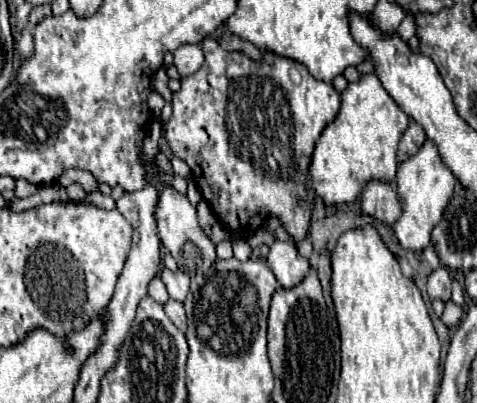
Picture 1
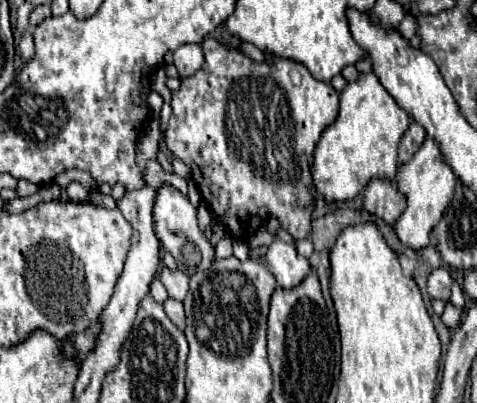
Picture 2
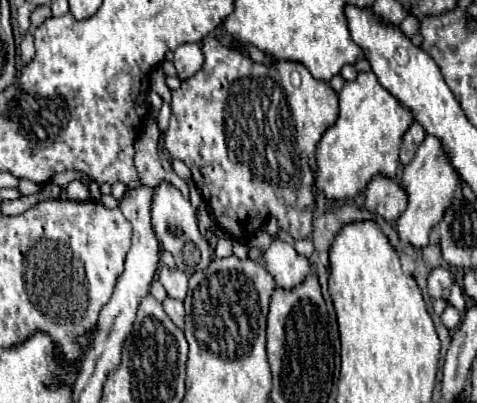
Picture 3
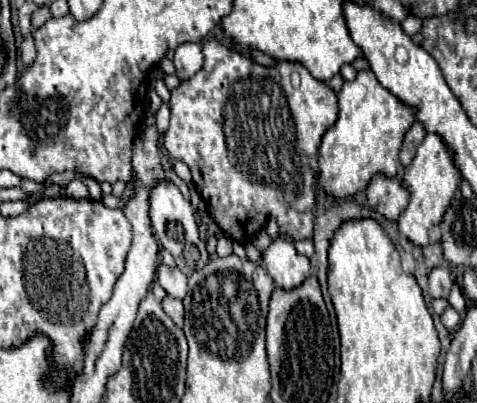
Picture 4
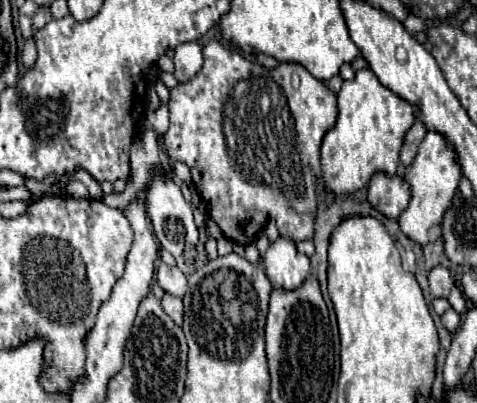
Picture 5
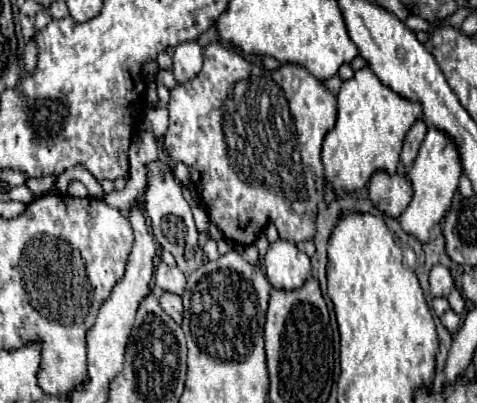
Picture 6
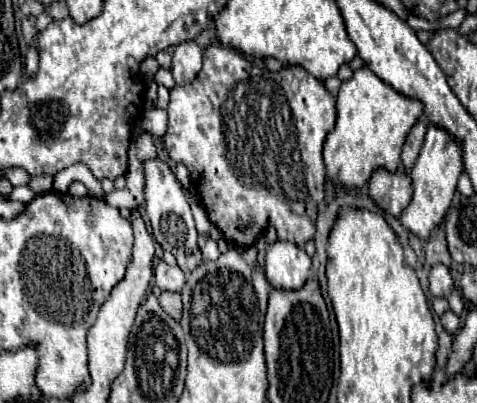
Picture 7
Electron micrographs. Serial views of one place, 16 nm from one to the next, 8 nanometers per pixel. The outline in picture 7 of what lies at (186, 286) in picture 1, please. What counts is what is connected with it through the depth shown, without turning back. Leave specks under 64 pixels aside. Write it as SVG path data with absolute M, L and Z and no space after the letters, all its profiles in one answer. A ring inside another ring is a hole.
M160 260L154 266L154 280L156 280L156 286L170 292L182 292L182 286L186 282L184 272L178 266L168 266L164 260Z

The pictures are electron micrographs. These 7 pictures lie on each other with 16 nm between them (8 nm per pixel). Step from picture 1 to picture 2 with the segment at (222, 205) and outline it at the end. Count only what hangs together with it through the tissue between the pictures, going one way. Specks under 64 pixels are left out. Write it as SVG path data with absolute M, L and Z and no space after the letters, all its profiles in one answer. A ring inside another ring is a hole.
M204 38L202 42L202 50L204 50L204 66L194 74L190 76L188 80L182 80L182 86L172 92L172 116L170 116L170 124L168 124L168 130L164 132L164 140L166 140L166 146L170 150L170 154L174 158L180 158L182 162L186 162L192 170L192 180L198 184L200 188L200 194L204 198L204 202L208 204L208 208L212 210L214 218L232 234L232 238L238 238L238 240L248 240L258 228L262 228L270 216L276 216L278 222L280 222L280 228L286 230L294 240L300 240L300 238L308 238L312 226L312 210L314 210L314 192L312 192L312 164L314 164L314 148L322 136L322 132L336 120L338 116L338 92L328 84L328 82L320 82L316 78L312 78L312 74L298 62L292 62L292 60L282 60L282 58L274 58L270 56L270 66L272 66L272 80L270 76L266 74L264 78L260 78L256 74L256 62L252 62L248 56L244 56L242 52L226 52L226 48L218 42L218 40L212 40L212 38ZM290 70L298 70L300 76L302 76L302 84L300 86L294 86L290 82Z

